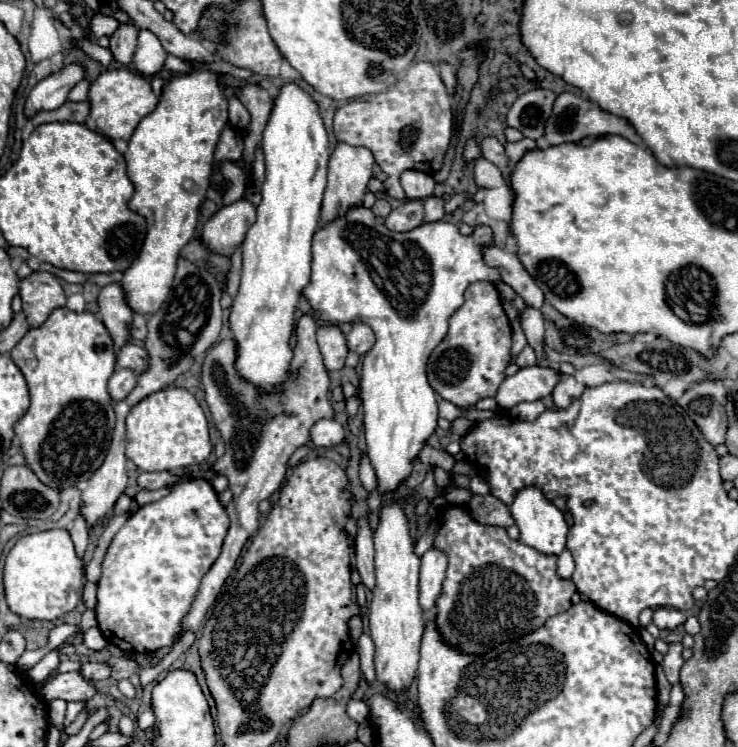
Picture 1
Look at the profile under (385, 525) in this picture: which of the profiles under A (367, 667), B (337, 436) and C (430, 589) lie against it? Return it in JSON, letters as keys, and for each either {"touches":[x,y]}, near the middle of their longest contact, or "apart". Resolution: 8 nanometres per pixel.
{"A":{"touches":[374,654]},"B":"apart","C":{"touches":[418,587]}}

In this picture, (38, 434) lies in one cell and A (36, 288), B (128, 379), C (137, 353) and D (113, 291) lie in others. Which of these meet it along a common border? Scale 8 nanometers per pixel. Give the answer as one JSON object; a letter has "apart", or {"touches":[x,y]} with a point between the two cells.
{"A":{"touches":[47,317]},"B":{"touches":[107,385]},"C":{"touches":[116,358]},"D":{"touches":[107,331]}}

